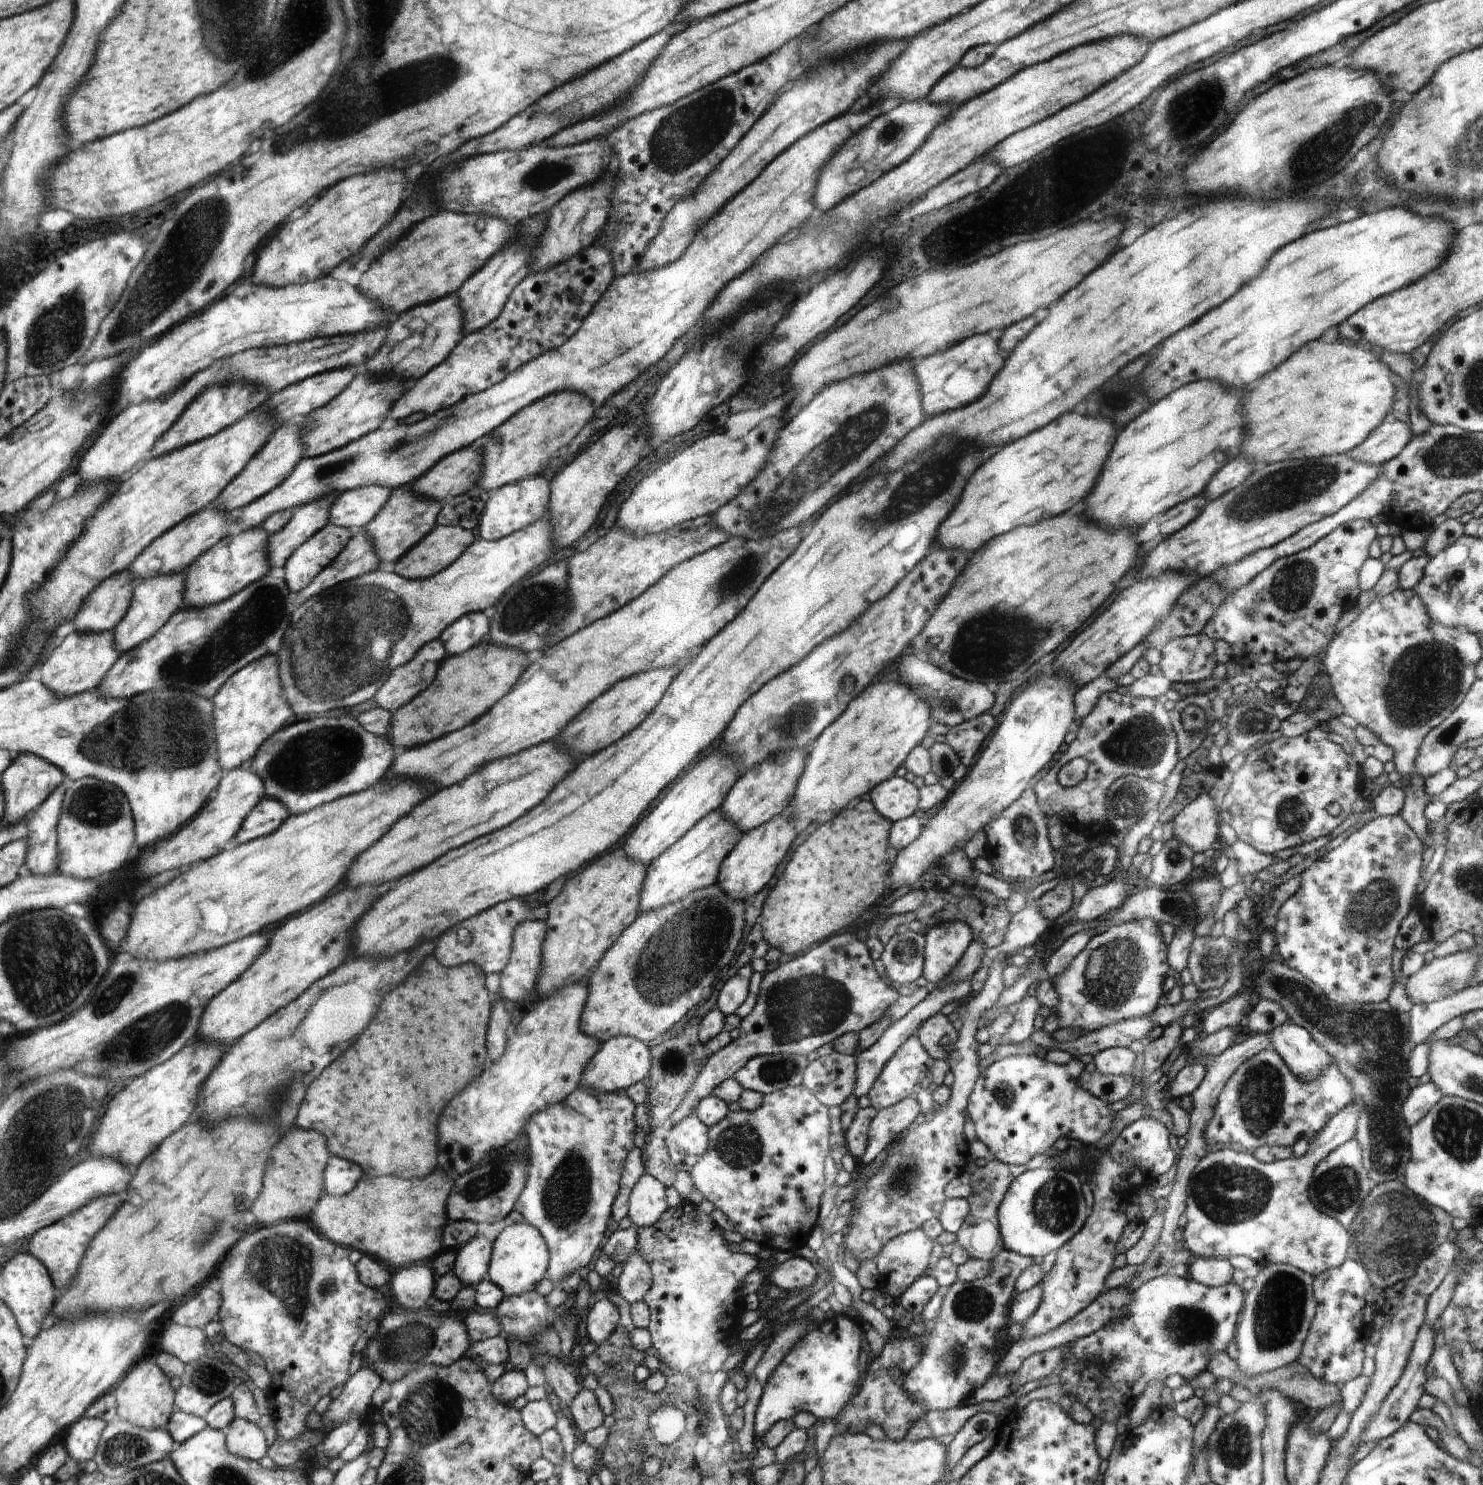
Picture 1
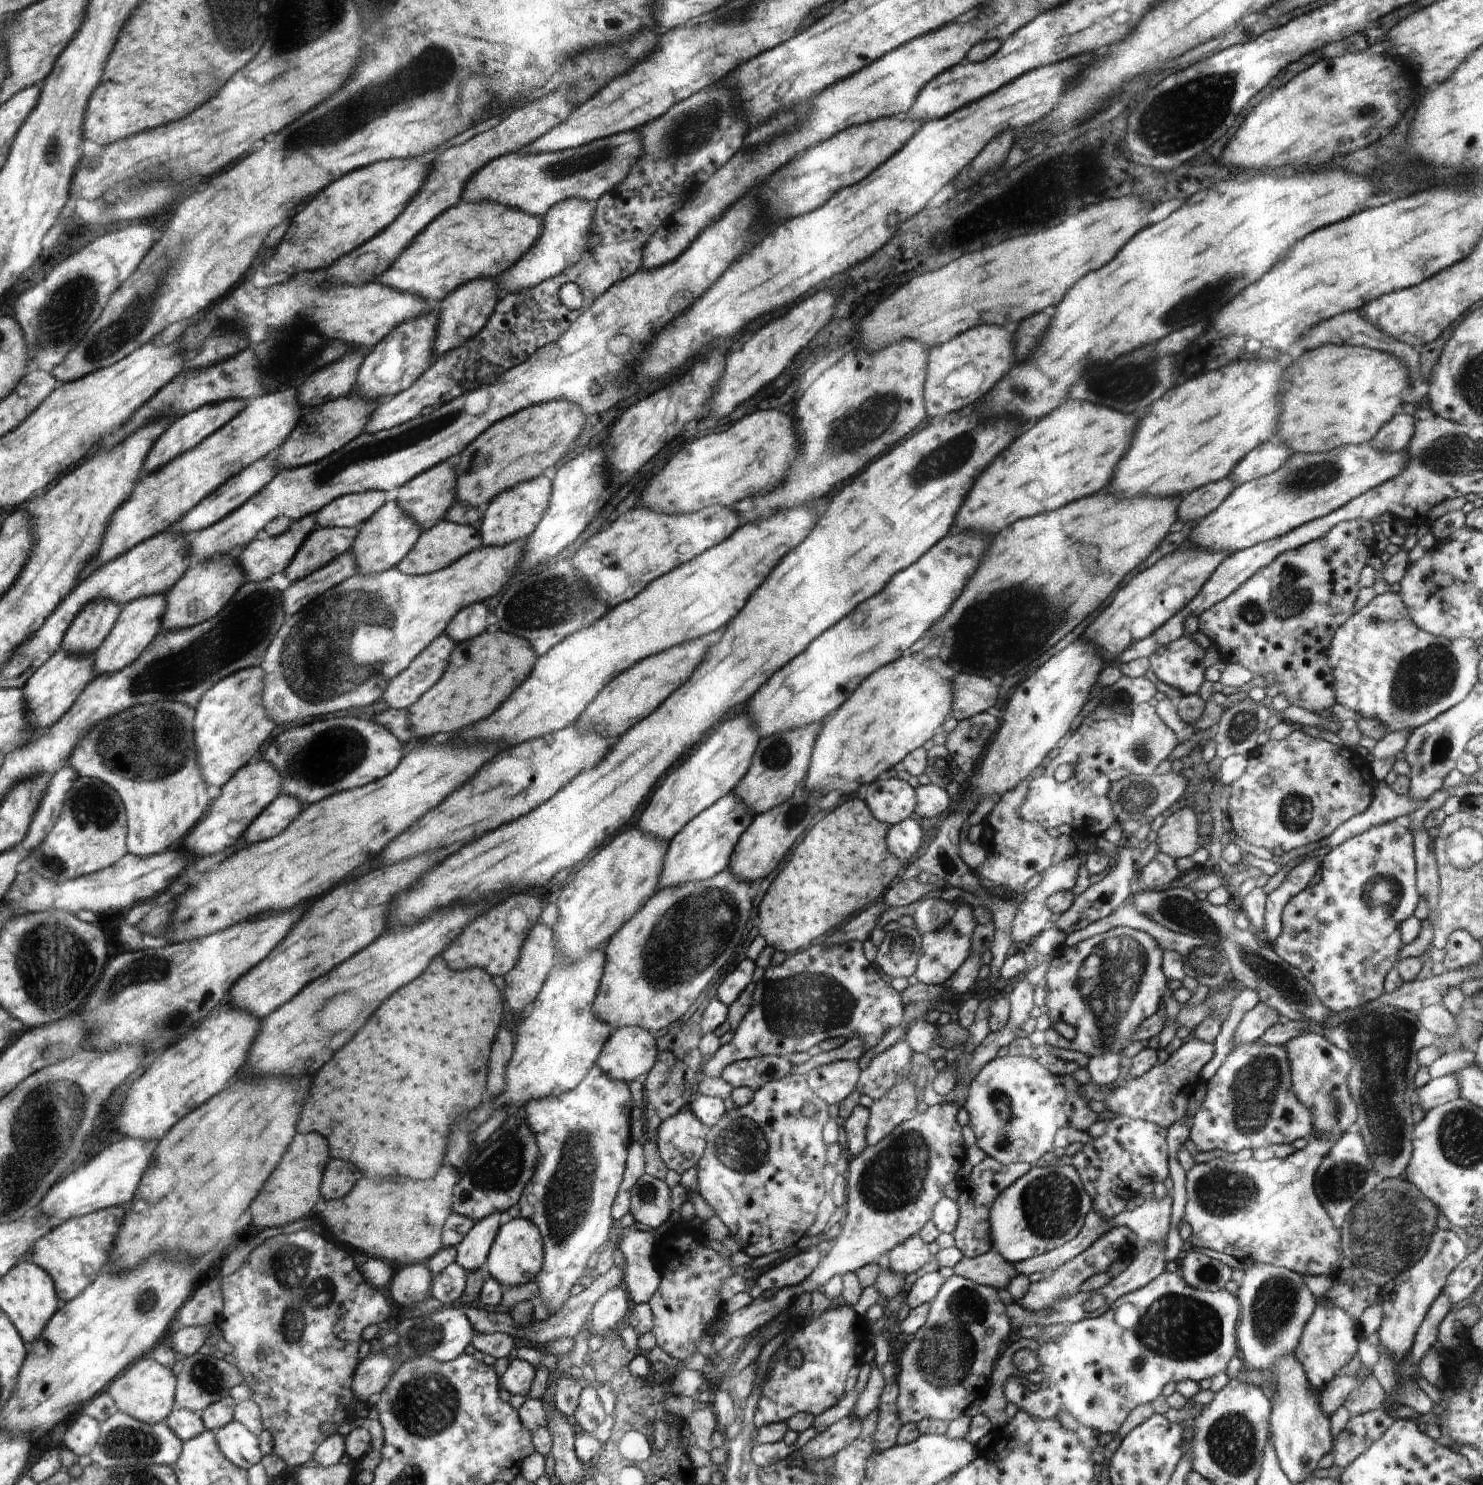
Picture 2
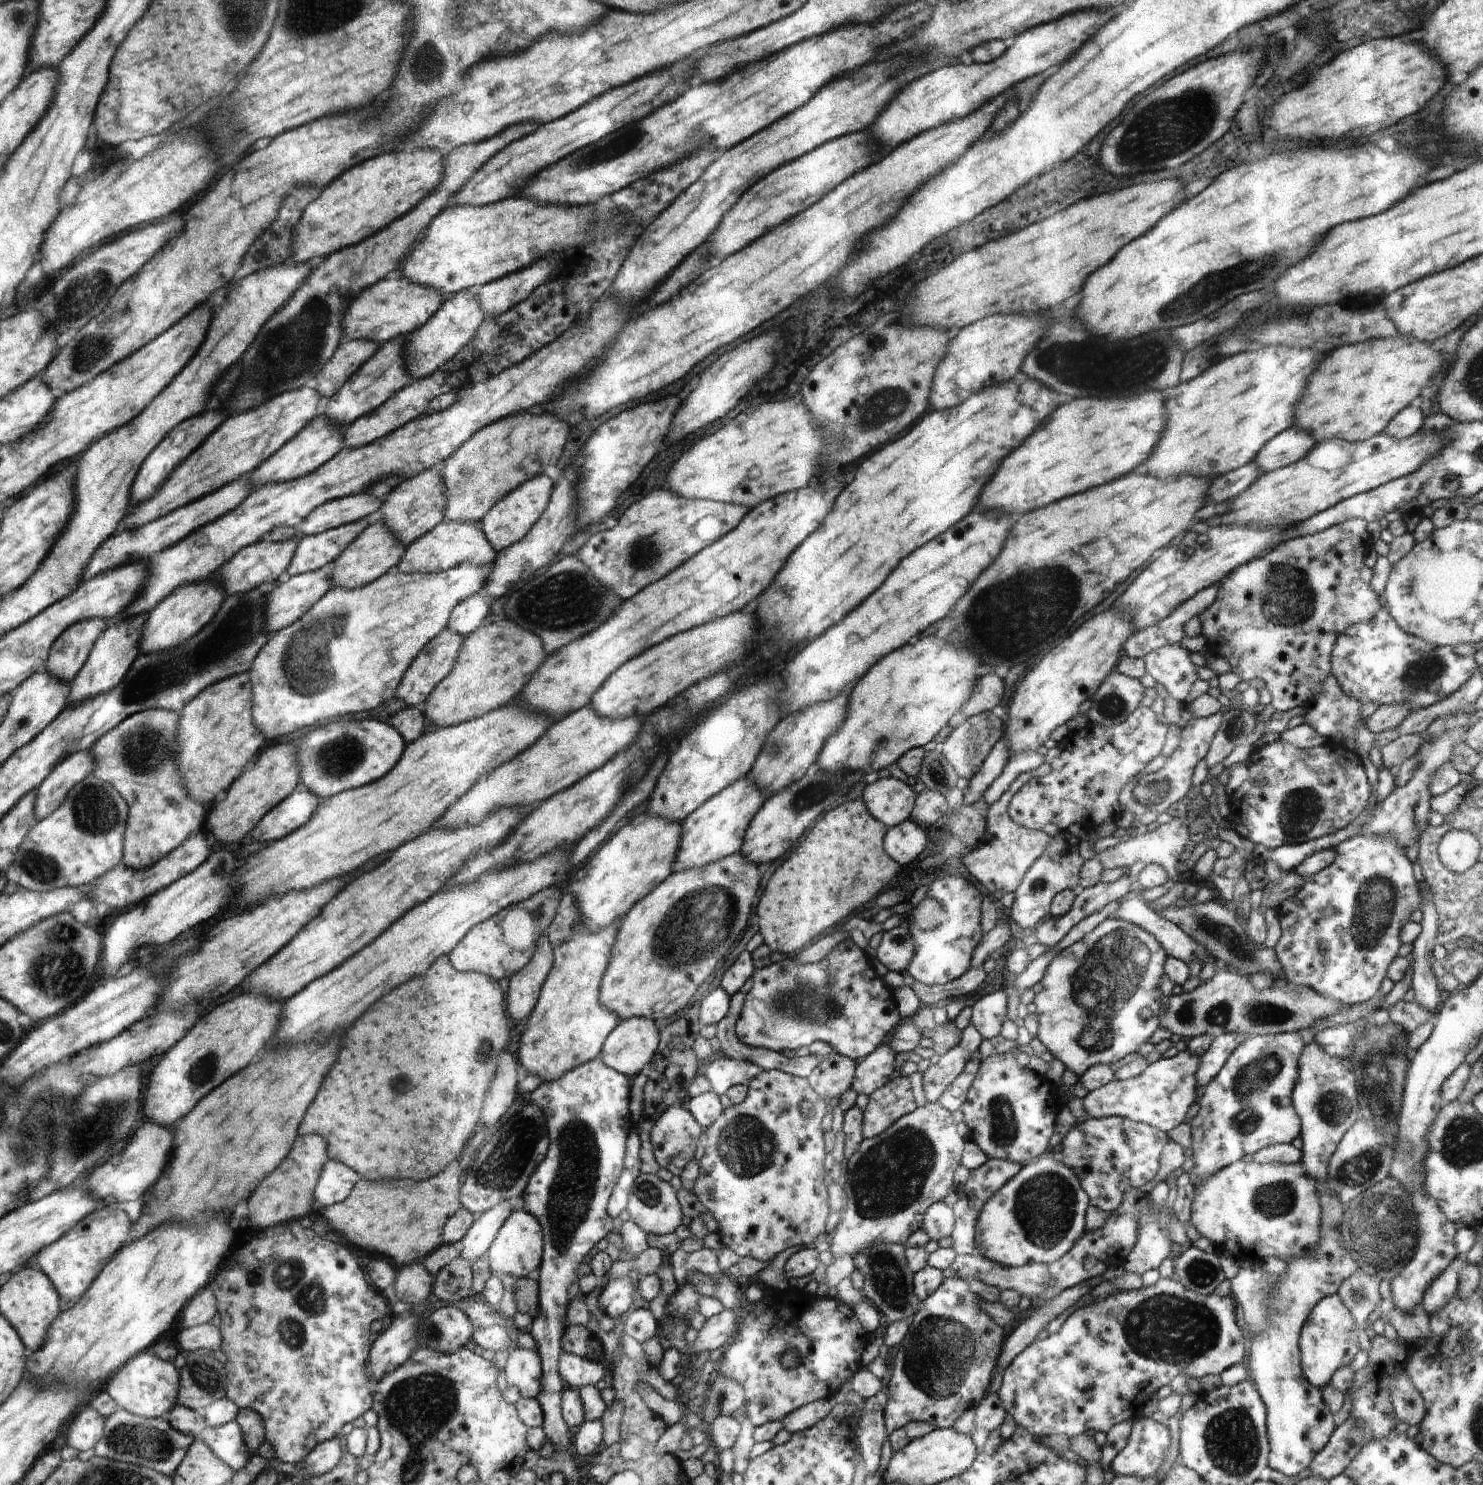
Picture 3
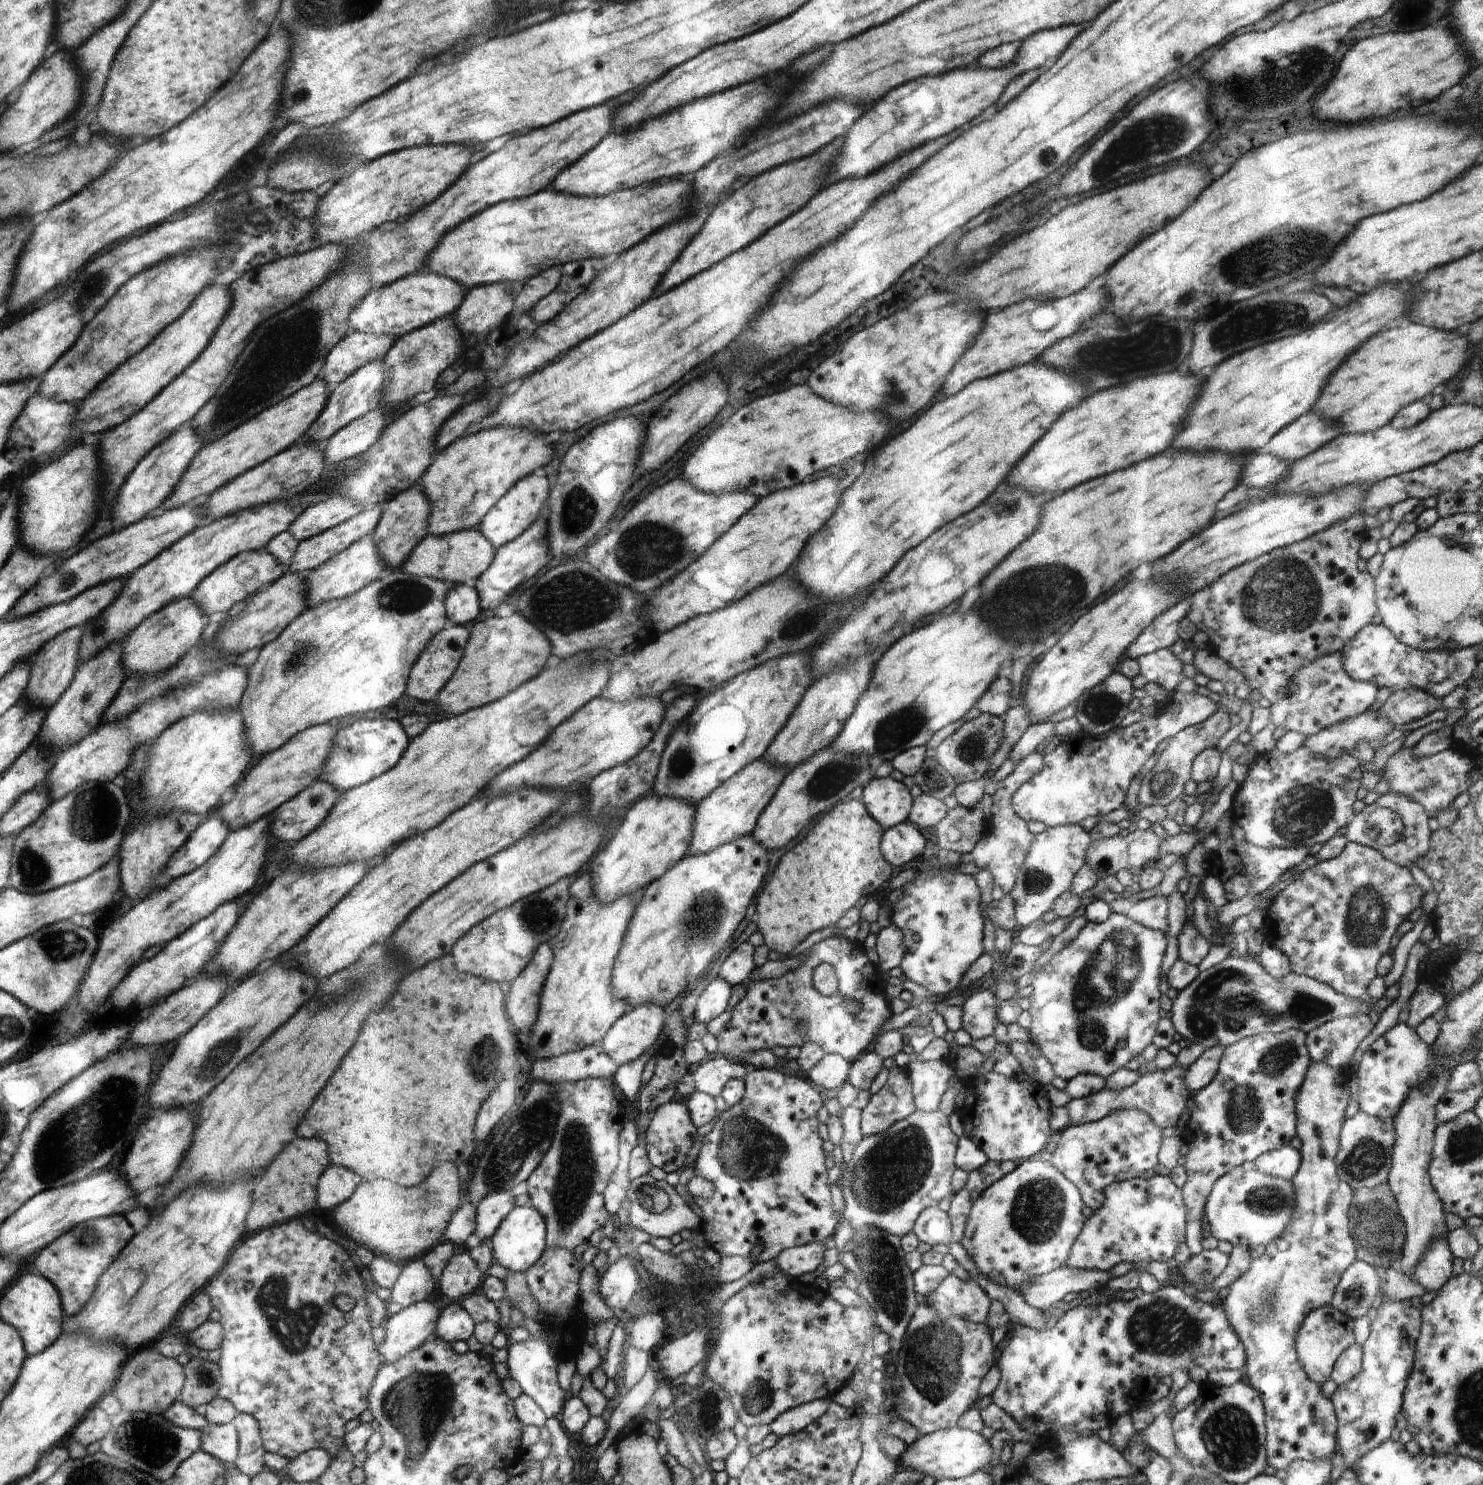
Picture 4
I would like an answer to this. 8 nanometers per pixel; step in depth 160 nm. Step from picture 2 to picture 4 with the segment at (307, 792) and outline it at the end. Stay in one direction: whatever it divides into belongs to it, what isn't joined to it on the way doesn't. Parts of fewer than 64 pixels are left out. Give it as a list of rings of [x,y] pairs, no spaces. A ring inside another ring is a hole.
[[[358,719],[338,732],[336,746],[328,760],[329,782],[341,793],[369,784],[370,780],[377,780],[378,776],[385,775],[390,768],[396,767],[409,744],[408,734],[398,721]]]

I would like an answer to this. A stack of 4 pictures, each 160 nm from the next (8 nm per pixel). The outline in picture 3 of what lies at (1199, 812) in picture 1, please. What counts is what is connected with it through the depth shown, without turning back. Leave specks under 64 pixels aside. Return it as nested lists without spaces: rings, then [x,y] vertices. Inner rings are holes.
[[[1172,818],[1170,822],[1158,826],[1152,832],[1146,834],[1135,835],[1131,837],[1130,834],[1122,838],[1121,842],[1116,844],[1113,848],[1106,848],[1103,852],[1096,854],[1096,858],[1102,864],[1103,870],[1116,868],[1131,868],[1137,862],[1144,862],[1144,864],[1156,864],[1167,871],[1168,878],[1172,878],[1174,882],[1180,873],[1181,863],[1180,856],[1185,851],[1186,846],[1190,844],[1190,834],[1188,830],[1188,822],[1184,818]]]

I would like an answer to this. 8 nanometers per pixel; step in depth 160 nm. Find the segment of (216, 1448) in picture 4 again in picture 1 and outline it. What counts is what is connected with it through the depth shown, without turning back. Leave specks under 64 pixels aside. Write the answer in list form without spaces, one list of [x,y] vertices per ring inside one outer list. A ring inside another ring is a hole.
[[[236,1417],[222,1430],[228,1439],[228,1449],[246,1460],[259,1461],[267,1455],[269,1444],[257,1423]]]

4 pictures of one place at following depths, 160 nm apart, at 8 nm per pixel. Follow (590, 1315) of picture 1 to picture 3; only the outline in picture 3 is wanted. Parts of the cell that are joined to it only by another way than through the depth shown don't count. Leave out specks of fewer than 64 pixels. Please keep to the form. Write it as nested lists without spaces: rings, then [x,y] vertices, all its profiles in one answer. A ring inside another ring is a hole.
[[[610,1278],[599,1296],[599,1307],[609,1317],[617,1320],[632,1304],[632,1284],[624,1282],[626,1278]]]

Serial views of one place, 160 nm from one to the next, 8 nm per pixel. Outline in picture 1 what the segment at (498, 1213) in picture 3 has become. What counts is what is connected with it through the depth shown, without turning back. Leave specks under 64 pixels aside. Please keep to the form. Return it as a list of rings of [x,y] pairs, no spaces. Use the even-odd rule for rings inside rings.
[[[475,1236],[457,1250],[453,1273],[463,1285],[478,1285],[488,1272],[493,1242],[484,1236]]]

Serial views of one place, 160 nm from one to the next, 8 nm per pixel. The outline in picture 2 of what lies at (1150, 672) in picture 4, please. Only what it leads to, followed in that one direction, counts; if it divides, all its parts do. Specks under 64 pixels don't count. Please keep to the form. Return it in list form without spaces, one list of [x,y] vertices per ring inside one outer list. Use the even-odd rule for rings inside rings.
[[[1188,634],[1158,648],[1149,656],[1149,666],[1152,672],[1166,684],[1177,688],[1184,695],[1193,695],[1198,692],[1205,680],[1204,668],[1205,650]]]

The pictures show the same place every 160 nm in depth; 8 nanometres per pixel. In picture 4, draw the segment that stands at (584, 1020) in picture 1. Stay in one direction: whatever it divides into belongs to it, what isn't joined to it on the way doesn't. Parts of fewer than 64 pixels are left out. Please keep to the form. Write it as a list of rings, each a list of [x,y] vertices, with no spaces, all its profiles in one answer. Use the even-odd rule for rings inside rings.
[[[747,835],[709,852],[687,854],[681,863],[670,868],[661,879],[655,879],[642,891],[641,901],[629,922],[613,968],[614,996],[624,1000],[628,1009],[650,1002],[662,1008],[670,1007],[670,1002],[690,984],[690,980],[702,976],[714,954],[734,936],[754,894],[762,886],[762,880],[768,872],[768,854],[764,847]]]

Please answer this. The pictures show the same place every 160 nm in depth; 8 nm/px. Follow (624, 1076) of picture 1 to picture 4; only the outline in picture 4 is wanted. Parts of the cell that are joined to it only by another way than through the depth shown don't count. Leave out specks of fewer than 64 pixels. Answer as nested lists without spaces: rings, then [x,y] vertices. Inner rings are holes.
[[[650,1002],[629,1008],[605,1036],[603,1050],[617,1067],[645,1055],[665,1028],[664,1008]]]

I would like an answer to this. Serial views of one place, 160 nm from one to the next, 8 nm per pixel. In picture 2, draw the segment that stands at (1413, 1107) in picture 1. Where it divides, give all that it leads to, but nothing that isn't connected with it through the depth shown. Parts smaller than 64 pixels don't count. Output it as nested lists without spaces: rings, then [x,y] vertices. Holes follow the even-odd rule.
[[[1448,1073],[1445,1076],[1431,1079],[1426,1085],[1416,1090],[1415,1095],[1416,1103],[1426,1112],[1435,1106],[1458,1098],[1459,1084],[1455,1074]]]

